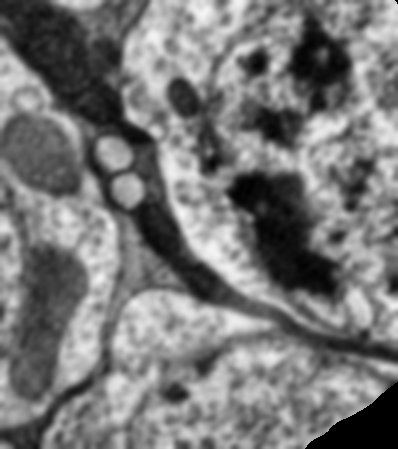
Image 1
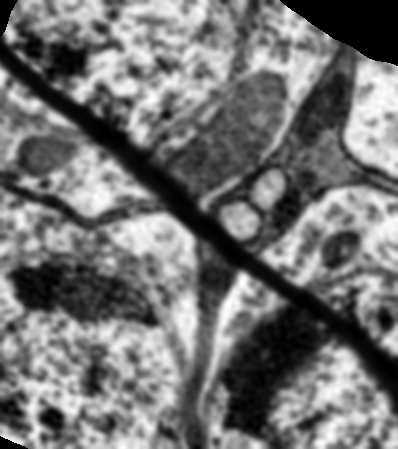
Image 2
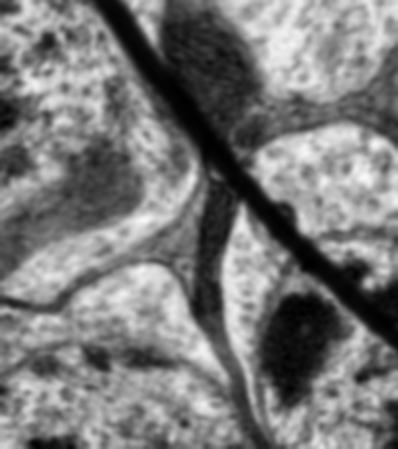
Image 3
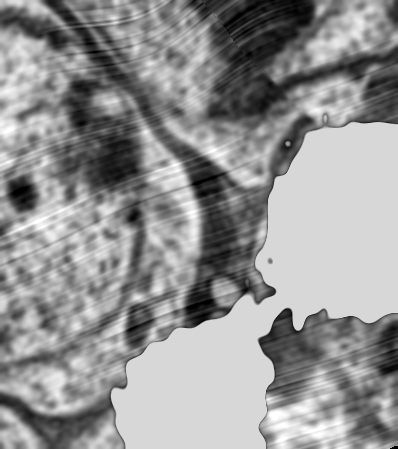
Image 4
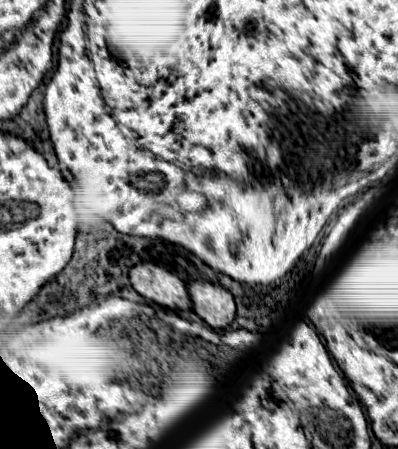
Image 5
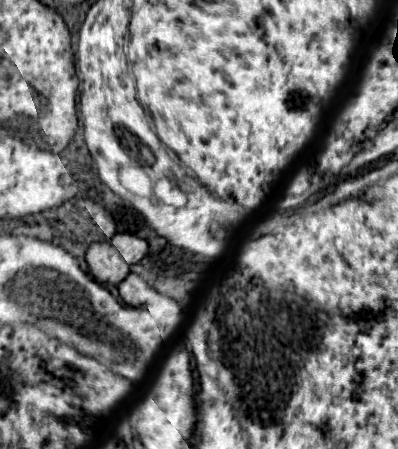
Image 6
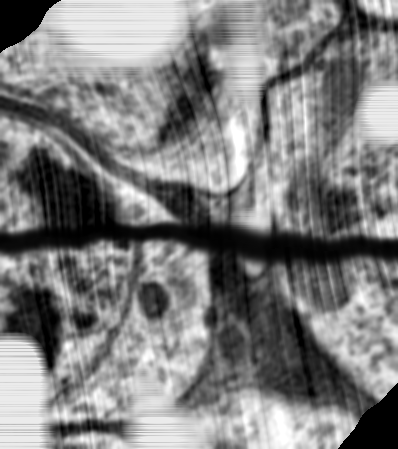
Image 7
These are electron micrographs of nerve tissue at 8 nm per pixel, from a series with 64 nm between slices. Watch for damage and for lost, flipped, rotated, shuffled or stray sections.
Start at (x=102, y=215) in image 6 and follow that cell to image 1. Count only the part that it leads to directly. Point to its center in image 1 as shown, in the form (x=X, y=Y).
(x=110, y=156)

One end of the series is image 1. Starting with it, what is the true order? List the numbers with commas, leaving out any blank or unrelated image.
1, 3, 7, 2, 5, 4, 6

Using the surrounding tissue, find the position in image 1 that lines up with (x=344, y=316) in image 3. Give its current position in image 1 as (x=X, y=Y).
(x=279, y=172)

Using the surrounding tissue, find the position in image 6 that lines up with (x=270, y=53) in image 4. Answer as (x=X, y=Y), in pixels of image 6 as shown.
(x=231, y=366)

